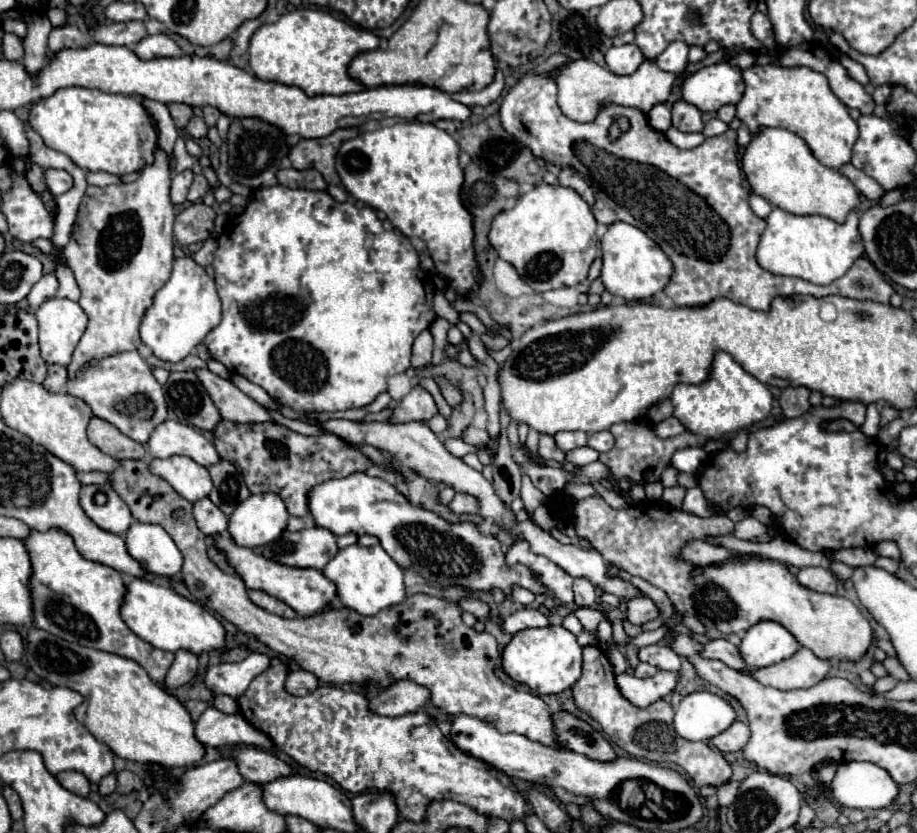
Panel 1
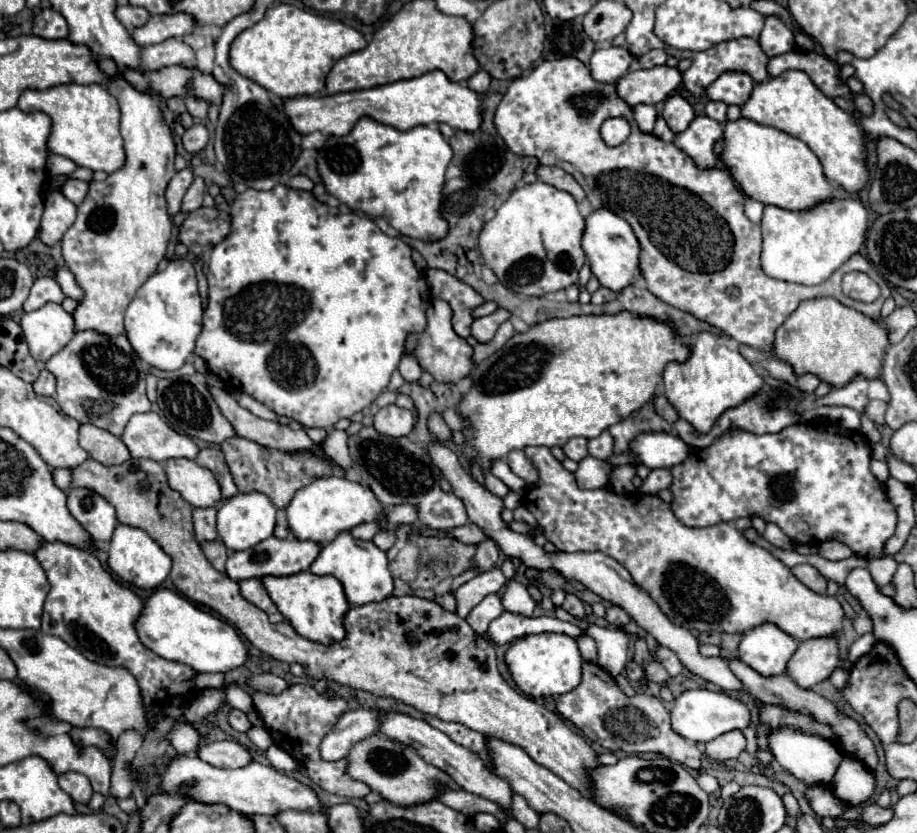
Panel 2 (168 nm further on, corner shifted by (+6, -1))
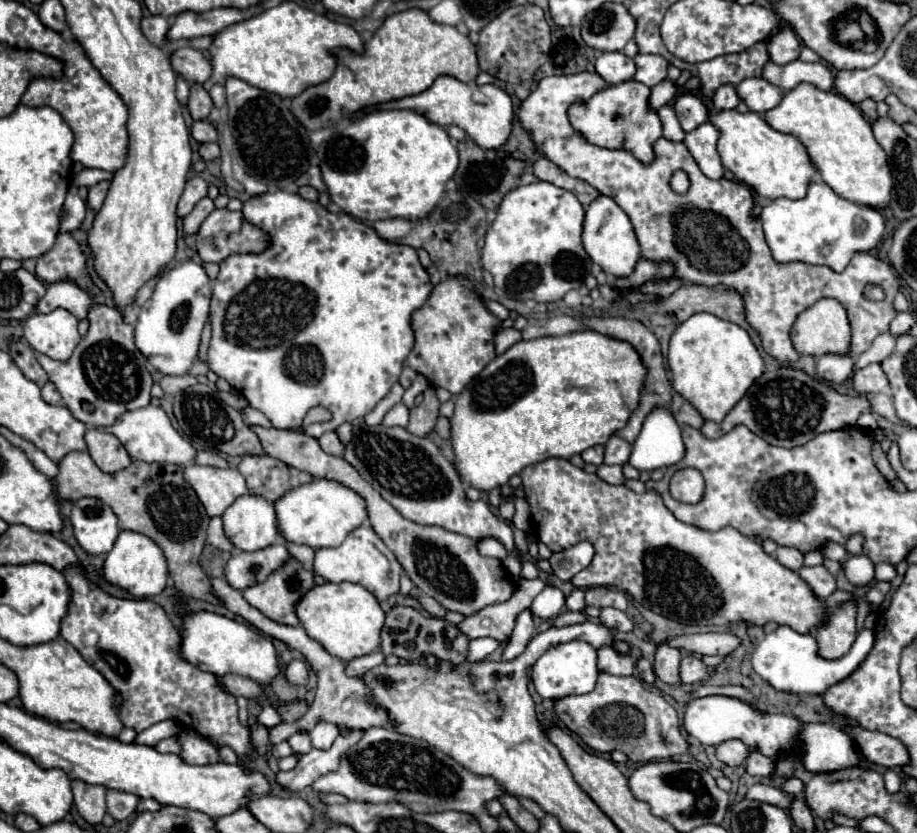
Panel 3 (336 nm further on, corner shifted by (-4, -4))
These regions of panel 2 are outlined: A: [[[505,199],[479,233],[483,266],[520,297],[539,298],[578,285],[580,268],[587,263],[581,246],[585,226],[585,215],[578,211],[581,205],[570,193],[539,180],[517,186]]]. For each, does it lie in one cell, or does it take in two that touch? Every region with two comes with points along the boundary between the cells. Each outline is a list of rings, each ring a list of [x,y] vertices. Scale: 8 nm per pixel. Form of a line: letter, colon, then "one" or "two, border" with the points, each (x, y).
A: one

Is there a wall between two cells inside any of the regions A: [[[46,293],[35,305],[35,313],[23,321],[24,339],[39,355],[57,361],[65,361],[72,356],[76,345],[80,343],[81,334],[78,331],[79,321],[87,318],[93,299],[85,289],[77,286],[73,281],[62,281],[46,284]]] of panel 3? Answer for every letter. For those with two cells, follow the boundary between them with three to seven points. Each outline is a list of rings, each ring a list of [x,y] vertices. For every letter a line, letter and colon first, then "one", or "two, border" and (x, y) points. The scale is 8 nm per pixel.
A: two, border (35, 313), (46, 313), (55, 307), (63, 307), (79, 320)

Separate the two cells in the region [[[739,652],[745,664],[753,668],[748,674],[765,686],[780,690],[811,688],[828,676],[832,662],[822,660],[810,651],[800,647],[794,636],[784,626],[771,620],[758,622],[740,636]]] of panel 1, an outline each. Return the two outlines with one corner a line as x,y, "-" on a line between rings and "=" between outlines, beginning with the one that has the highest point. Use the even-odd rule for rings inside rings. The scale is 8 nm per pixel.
771,620
754,624
740,636
740,641
739,652
753,669
786,660
801,648
784,626
=
801,647
790,658
771,666
753,669
748,674
765,686
780,690
811,688
828,676
832,662
822,660

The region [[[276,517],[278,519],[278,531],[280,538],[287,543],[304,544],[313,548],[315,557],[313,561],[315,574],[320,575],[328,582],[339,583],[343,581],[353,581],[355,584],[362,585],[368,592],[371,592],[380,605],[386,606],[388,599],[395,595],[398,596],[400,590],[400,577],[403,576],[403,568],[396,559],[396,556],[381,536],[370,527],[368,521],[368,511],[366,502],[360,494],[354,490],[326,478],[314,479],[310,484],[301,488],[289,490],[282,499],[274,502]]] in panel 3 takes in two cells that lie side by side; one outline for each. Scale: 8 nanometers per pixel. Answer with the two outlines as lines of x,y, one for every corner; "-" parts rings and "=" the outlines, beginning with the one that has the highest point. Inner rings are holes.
326,478
314,479
301,488
289,490
282,499
274,502
274,508
280,538
283,539
284,536
286,544
304,544
314,551
318,548
339,546
352,530
368,521
364,498
348,486
=
369,523
352,530
339,546
315,550
313,565
314,573
328,582
353,581
355,584
362,585
383,606
387,605
391,596
398,596
400,577
404,574
394,552
386,546
385,541
374,532

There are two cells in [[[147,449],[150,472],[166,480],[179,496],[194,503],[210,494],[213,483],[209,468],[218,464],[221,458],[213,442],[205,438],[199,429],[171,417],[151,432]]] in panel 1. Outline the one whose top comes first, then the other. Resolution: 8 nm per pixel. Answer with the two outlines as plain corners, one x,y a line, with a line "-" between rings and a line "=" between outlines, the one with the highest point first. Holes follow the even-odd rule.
171,417
162,422
147,441
148,458
165,459
174,455
188,456
191,460
209,469
221,461
212,441
205,438
199,429
180,423
=
174,455
165,459
151,459
149,470
166,480
179,496
194,503
206,498
213,488
209,469
203,468
188,456

